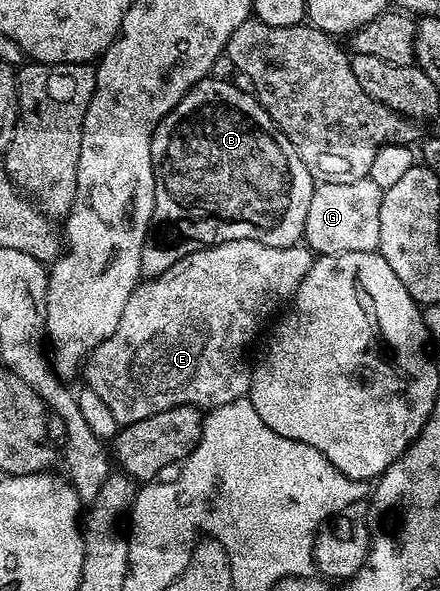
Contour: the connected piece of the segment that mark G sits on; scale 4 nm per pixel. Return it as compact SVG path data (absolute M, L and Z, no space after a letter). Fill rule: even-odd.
M373 180L351 181L351 185L317 183L313 188L311 206L307 208L304 242L310 251L322 255L364 255L377 251L379 245L379 205L383 190Z

